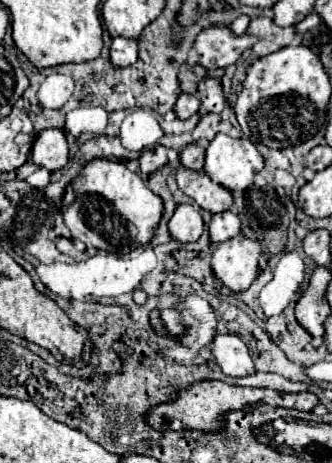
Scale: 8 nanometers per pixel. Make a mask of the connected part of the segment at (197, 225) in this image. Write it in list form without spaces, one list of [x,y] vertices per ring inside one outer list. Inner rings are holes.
[[[178,205],[174,211],[170,223],[168,223],[170,235],[180,243],[196,241],[204,231],[202,215],[192,205]]]

